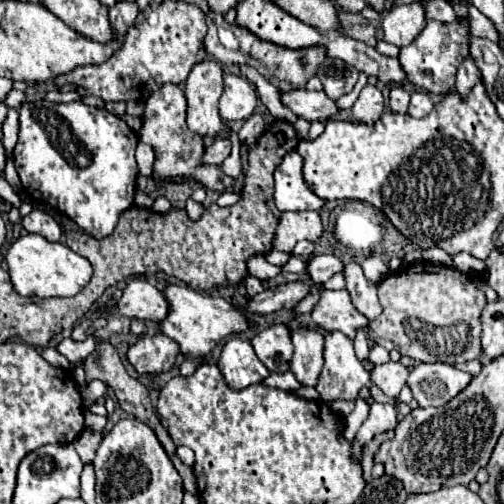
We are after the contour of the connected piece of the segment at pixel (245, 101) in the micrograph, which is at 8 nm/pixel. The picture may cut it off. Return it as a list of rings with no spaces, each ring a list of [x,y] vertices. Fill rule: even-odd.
[[[225,76],[223,94],[219,98],[219,116],[225,122],[247,120],[257,106],[257,96],[247,78],[243,76]]]

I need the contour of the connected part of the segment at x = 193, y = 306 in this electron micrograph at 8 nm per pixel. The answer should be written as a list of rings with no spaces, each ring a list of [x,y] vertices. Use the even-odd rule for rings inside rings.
[[[169,284],[165,288],[165,298],[169,300],[171,310],[169,310],[167,318],[161,322],[161,330],[163,330],[163,334],[167,334],[169,338],[173,338],[179,344],[179,350],[185,356],[205,358],[205,356],[211,354],[211,350],[223,338],[227,338],[231,334],[241,334],[249,328],[247,314],[221,296],[201,294],[201,292],[195,292],[189,286]]]

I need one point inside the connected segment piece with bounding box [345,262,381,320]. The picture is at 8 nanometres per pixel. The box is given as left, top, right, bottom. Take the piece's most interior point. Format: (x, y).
(363, 293)

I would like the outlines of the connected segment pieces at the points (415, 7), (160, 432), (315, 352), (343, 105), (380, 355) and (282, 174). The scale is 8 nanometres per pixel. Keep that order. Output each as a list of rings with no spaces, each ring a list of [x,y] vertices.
[[[419,2],[401,4],[383,14],[383,40],[395,46],[411,44],[427,24],[425,8]]]
[[[105,340],[105,342],[101,342],[101,344],[99,344],[99,352],[95,352],[95,356],[93,356],[93,354],[89,354],[89,356],[85,358],[85,374],[87,374],[87,382],[91,382],[91,380],[95,380],[95,378],[103,380],[103,382],[105,382],[105,384],[107,384],[107,386],[115,392],[115,396],[117,396],[117,400],[119,400],[119,406],[121,406],[127,414],[133,414],[135,418],[143,420],[145,424],[149,424],[149,426],[155,430],[155,434],[157,434],[157,438],[161,440],[161,444],[163,444],[165,452],[171,456],[171,460],[173,460],[173,464],[175,464],[177,472],[181,474],[185,490],[187,490],[187,492],[191,492],[193,496],[197,496],[197,484],[195,484],[193,468],[191,468],[191,466],[185,466],[185,464],[177,458],[177,454],[175,454],[177,446],[173,444],[171,436],[169,436],[169,434],[167,434],[167,430],[163,428],[163,424],[161,424],[159,416],[155,414],[155,410],[153,410],[153,406],[151,406],[151,400],[149,400],[149,394],[147,394],[147,388],[145,388],[141,382],[137,382],[135,378],[131,378],[131,376],[127,374],[127,370],[123,368],[121,358],[119,358],[119,354],[117,354],[117,348],[115,348],[111,342],[107,342],[107,340]]]
[[[307,326],[297,330],[291,340],[295,346],[291,372],[303,386],[315,386],[323,368],[323,336]]]
[[[361,74],[359,76],[359,82],[355,84],[355,88],[349,92],[349,94],[345,94],[345,96],[341,96],[335,104],[341,108],[341,110],[347,110],[347,108],[351,108],[353,104],[355,104],[355,100],[357,100],[357,96],[359,96],[359,92],[363,90],[363,86],[367,84],[367,76],[365,74]]]
[[[374,345],[369,353],[369,361],[375,365],[384,364],[390,361],[389,352],[379,345]]]
[[[293,150],[283,156],[283,162],[275,168],[275,194],[273,202],[275,206],[291,212],[301,212],[301,210],[319,210],[325,202],[315,196],[303,180],[301,174],[301,156]]]

